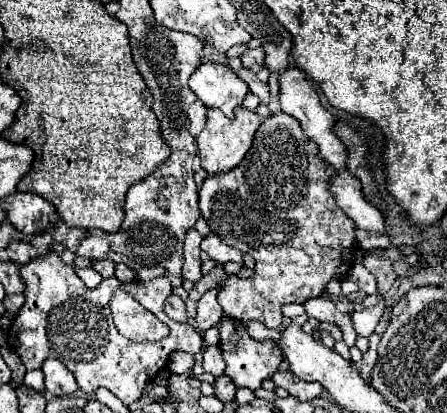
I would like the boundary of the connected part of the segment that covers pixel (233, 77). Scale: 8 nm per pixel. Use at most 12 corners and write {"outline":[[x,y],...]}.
{"outline":[[201,64],[189,86],[227,118],[249,94],[229,66]]}

